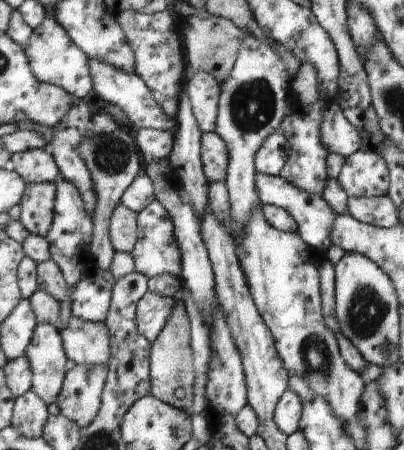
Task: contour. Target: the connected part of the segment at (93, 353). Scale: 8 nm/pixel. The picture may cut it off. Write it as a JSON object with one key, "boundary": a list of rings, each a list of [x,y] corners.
{"boundary":[[[71,315],[58,332],[70,364],[108,363],[110,331],[104,322],[88,322]]]}

